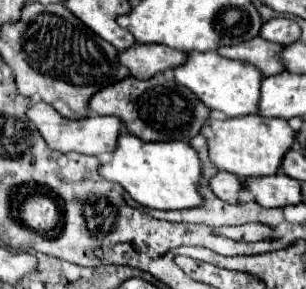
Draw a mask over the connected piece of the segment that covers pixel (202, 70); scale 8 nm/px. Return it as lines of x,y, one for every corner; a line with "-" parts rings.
190,52
188,62
172,70
178,84
190,88
208,108
220,110
230,118
250,116
258,112
260,102
260,82
264,74
248,62
226,60
216,52

